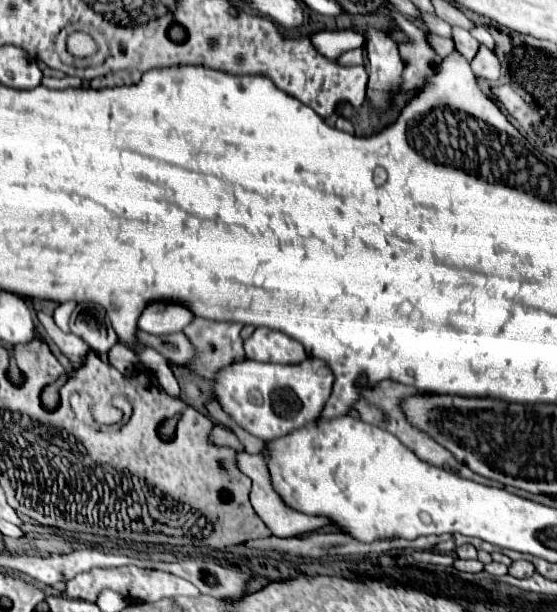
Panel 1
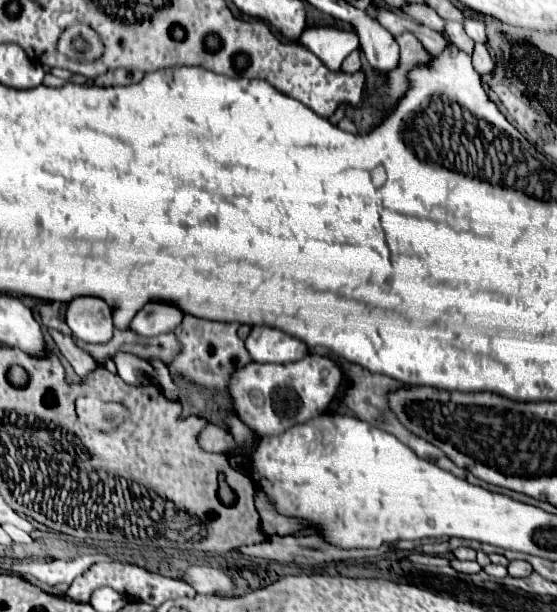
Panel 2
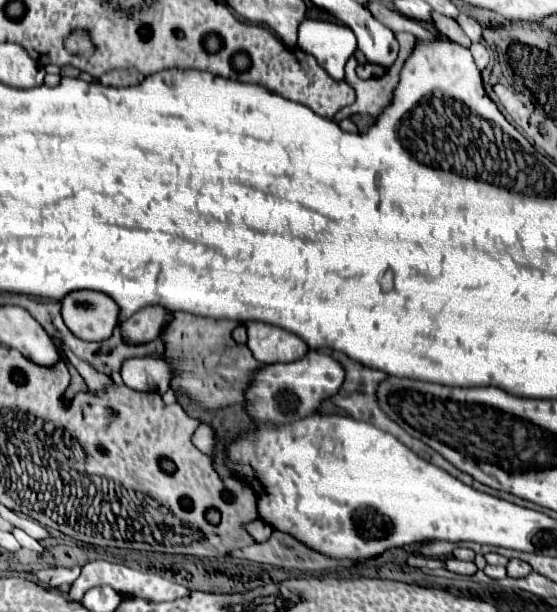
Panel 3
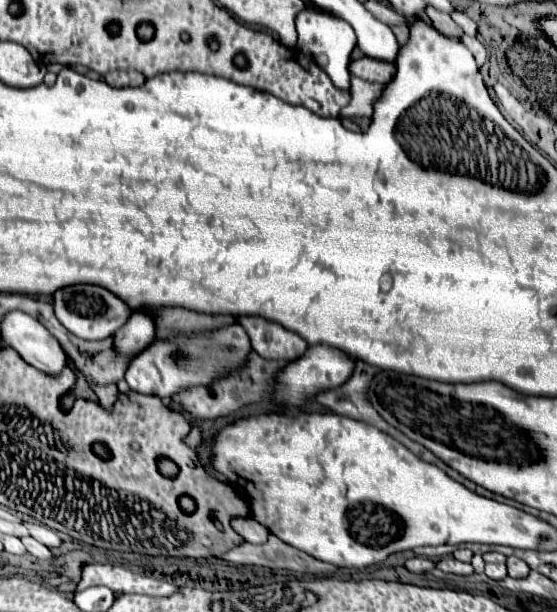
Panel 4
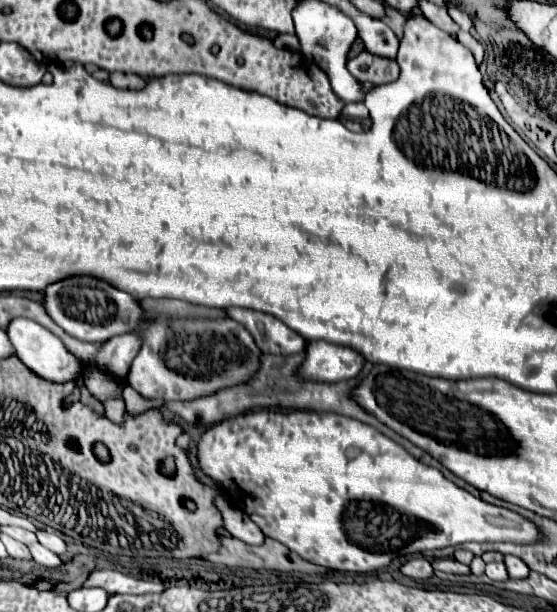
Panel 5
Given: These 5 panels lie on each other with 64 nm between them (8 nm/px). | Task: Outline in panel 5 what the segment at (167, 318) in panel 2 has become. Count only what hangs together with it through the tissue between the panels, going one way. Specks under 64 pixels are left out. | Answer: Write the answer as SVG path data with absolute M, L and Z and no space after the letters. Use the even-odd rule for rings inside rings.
M126 332L126 334L114 336L100 348L96 362L100 368L108 370L110 374L126 378L130 362L136 358L140 344L142 340L138 332Z

